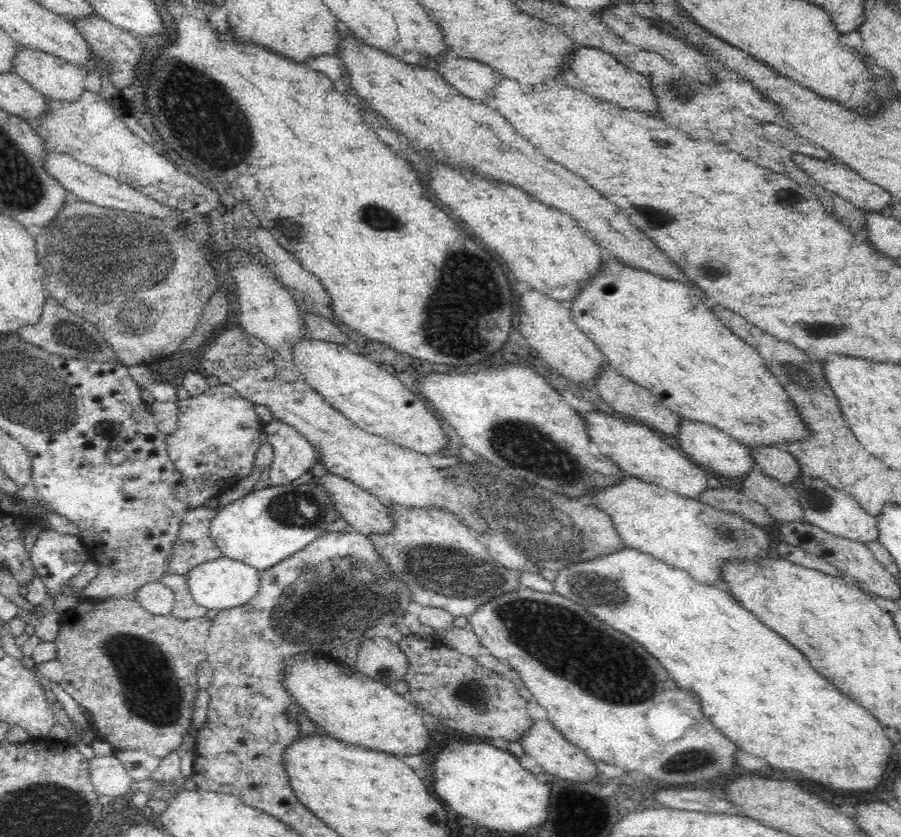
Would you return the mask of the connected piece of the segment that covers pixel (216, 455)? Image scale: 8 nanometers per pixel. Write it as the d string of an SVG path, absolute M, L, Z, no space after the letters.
M226 384L209 386L194 398L175 403L178 407L178 428L172 434L166 434L166 448L187 483L189 508L195 509L202 507L210 498L220 497L250 475L254 454L260 448L263 422L254 411L255 405Z

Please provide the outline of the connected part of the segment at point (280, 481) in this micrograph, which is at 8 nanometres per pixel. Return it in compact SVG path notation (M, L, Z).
M272 420L263 428L274 453L264 478L270 486L290 485L314 464L316 452L294 426Z

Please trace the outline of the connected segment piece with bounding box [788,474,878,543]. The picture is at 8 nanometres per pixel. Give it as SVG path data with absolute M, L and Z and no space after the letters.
M803 474L796 477L788 489L797 495L805 520L823 531L860 543L878 540L877 517L868 514L848 493L832 488L822 479Z

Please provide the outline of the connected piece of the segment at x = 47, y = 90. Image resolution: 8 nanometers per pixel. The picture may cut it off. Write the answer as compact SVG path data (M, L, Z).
M18 44L13 56L13 72L22 77L22 80L31 84L31 87L50 99L60 101L75 101L84 92L86 77L82 68L66 62L48 52L25 47Z

